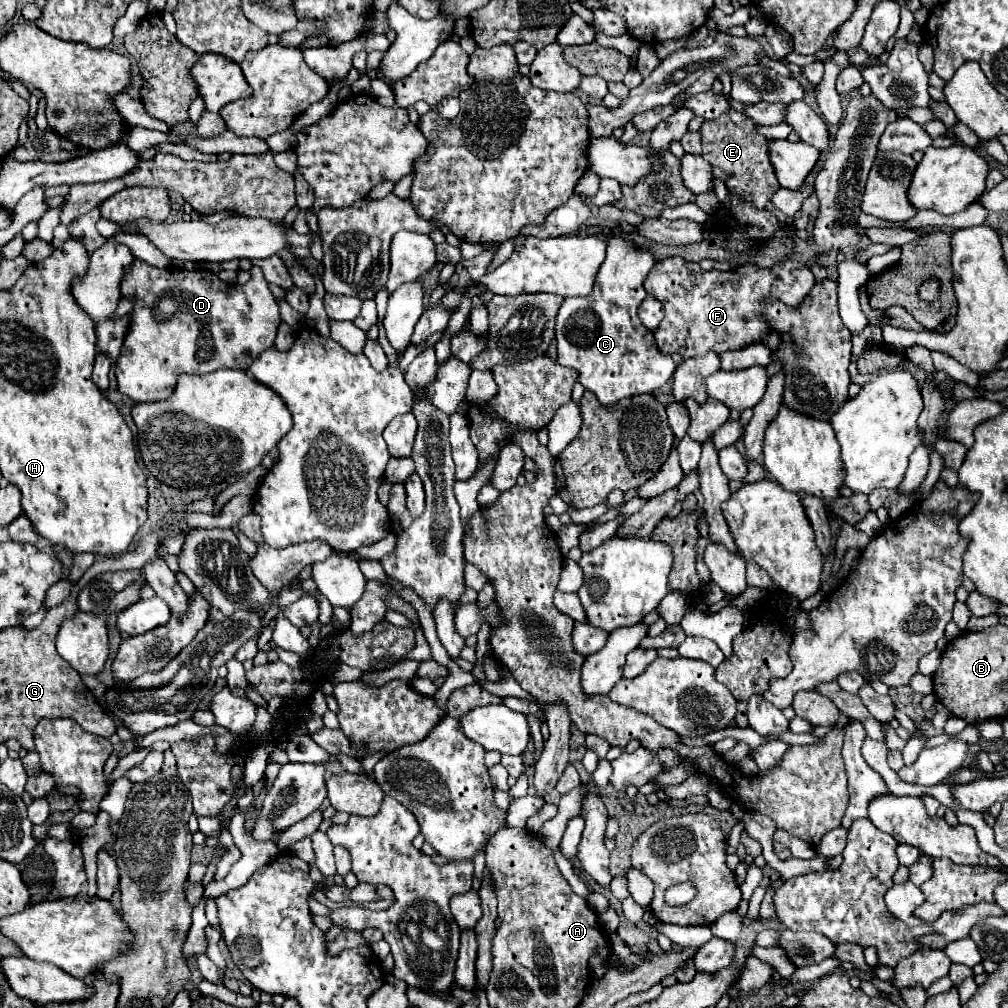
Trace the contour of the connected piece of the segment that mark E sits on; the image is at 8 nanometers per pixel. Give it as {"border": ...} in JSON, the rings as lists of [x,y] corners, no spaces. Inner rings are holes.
{"border":[[[733,108],[715,120],[707,120],[701,126],[701,138],[703,138],[701,156],[711,164],[713,176],[723,180],[731,192],[743,196],[745,200],[753,200],[757,208],[765,208],[765,204],[781,186],[767,158],[769,140],[763,138],[755,128],[757,126],[751,124],[751,120],[747,120],[741,112]]]}

